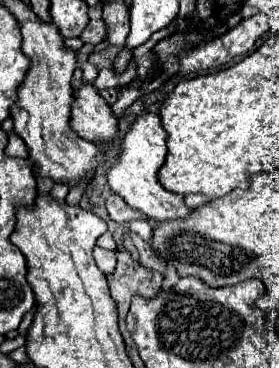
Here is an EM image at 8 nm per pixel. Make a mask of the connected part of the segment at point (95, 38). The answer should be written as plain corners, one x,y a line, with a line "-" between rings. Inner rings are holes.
90,20
88,26
84,28
84,32
80,34
80,40
82,40
84,44
96,46
96,44
100,44
100,42
104,40
104,36
106,36
104,20

